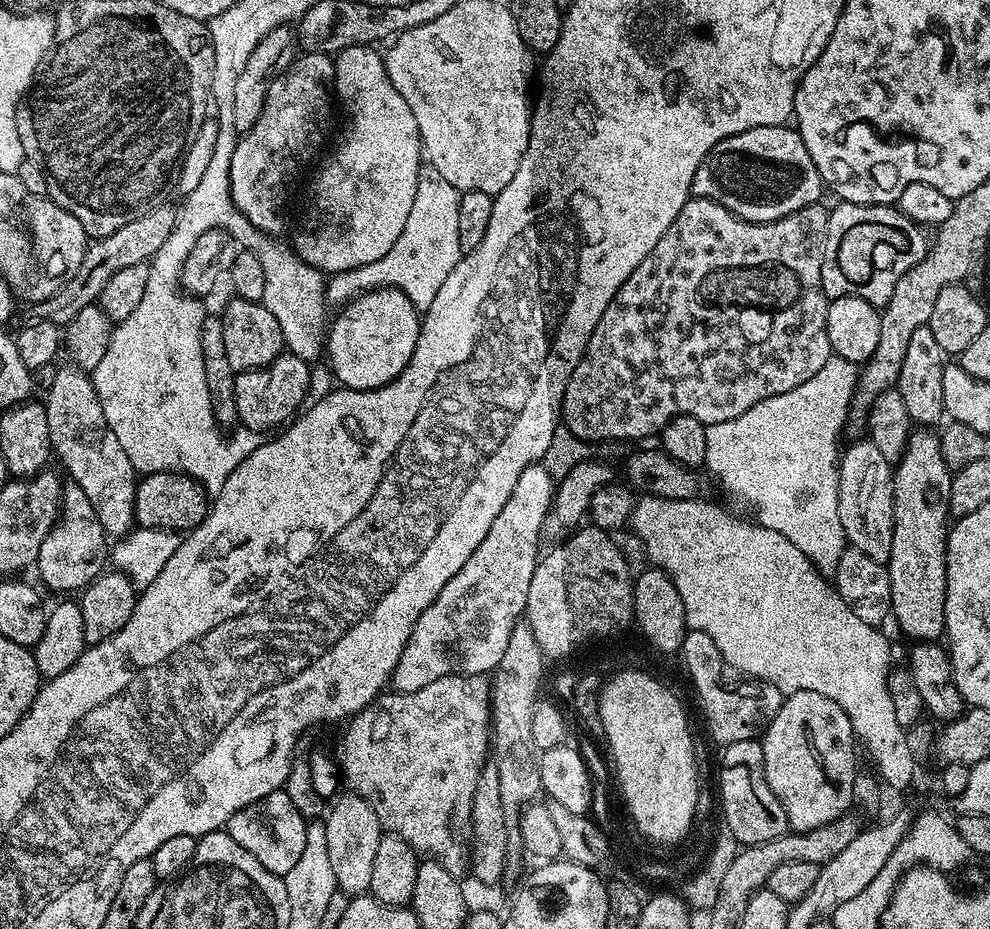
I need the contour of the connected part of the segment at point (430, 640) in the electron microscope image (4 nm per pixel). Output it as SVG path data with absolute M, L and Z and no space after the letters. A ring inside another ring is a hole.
M543 463L528 464L526 470L518 477L510 498L506 498L506 506L494 518L490 530L482 542L478 542L478 550L466 558L462 570L442 586L442 594L422 610L418 622L414 622L414 630L410 630L410 638L402 650L402 658L398 658L398 666L394 666L391 687L397 692L413 692L422 690L422 686L430 686L430 682L438 682L438 678L447 676L482 676L495 673L498 662L502 662L502 653L510 639L510 633L516 624L521 623L526 610L526 598L530 594L530 578L534 578L536 562L542 555L543 520L552 507L553 495L557 485Z

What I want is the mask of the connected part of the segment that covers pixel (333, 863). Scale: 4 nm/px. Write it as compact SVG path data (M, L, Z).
M351 790L337 795L334 804L336 804L336 832L334 828L334 842L329 843L328 853L330 866L334 869L336 887L349 898L363 896L370 889L370 874L374 870L374 858L382 835L380 819L378 814L374 814L371 806Z

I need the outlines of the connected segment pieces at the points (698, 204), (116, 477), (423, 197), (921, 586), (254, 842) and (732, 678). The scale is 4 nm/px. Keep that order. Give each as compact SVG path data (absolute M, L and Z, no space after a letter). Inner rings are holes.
M689 198L682 210L678 210L678 218L670 222L670 230L666 230L666 234L658 238L658 246L654 246L654 250L650 250L650 254L642 258L638 270L634 270L634 274L630 274L630 278L622 282L610 306L606 306L606 314L598 318L598 326L594 326L594 334L590 334L590 342L578 366L574 366L574 374L570 374L564 391L563 427L589 442L644 440L647 436L655 437L666 426L666 422L682 414L698 418L705 426L738 418L764 398L785 394L813 377L834 355L830 338L826 334L826 314L830 301L822 290L822 254L829 214L829 209L822 205L823 203L817 202L802 210L794 210L794 214L786 214L774 222L755 224L738 218L733 212L726 210L726 206L718 206L718 202Z
M75 366L57 367L54 384L47 390L42 403L46 410L46 426L50 426L50 442L55 459L64 463L71 483L86 490L86 498L96 507L98 522L112 538L125 537L134 528L134 498L138 473L126 458L126 450L114 438L114 430L106 426L104 405L92 385L89 373Z
M430 166L421 167L418 174L418 190L414 194L414 206L406 218L406 227L394 242L394 247L378 262L367 263L366 266L356 267L354 270L333 273L326 285L326 299L335 306L342 306L352 299L356 299L363 292L370 292L376 288L389 287L402 290L406 298L417 310L423 310L438 298L438 290L442 282L454 266L458 266L462 255L458 246L458 202L461 192L438 170Z
M916 430L908 437L904 456L895 465L892 474L894 498L894 543L890 546L887 570L890 574L892 595L891 619L909 636L912 642L936 642L945 635L946 622L946 550L950 527L950 486L953 469L949 468L940 449L940 438L932 430Z
M281 790L266 794L266 798L235 812L228 819L226 831L234 842L238 842L238 846L242 846L242 850L250 850L250 854L254 854L254 858L258 858L266 870L284 877L298 863L298 858L302 858L308 826L309 821L294 806L286 792Z
M691 630L685 632L678 656L684 659L684 668L700 699L700 708L704 711L704 720L708 723L708 732L714 743L727 746L763 737L774 714L778 714L784 704L783 692L779 692L770 682L748 676L730 666L707 634Z

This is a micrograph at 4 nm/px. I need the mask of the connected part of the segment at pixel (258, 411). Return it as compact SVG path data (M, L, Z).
M281 354L264 368L237 372L234 378L236 419L243 427L263 434L285 427L303 409L308 383L314 378L309 361L291 354Z

